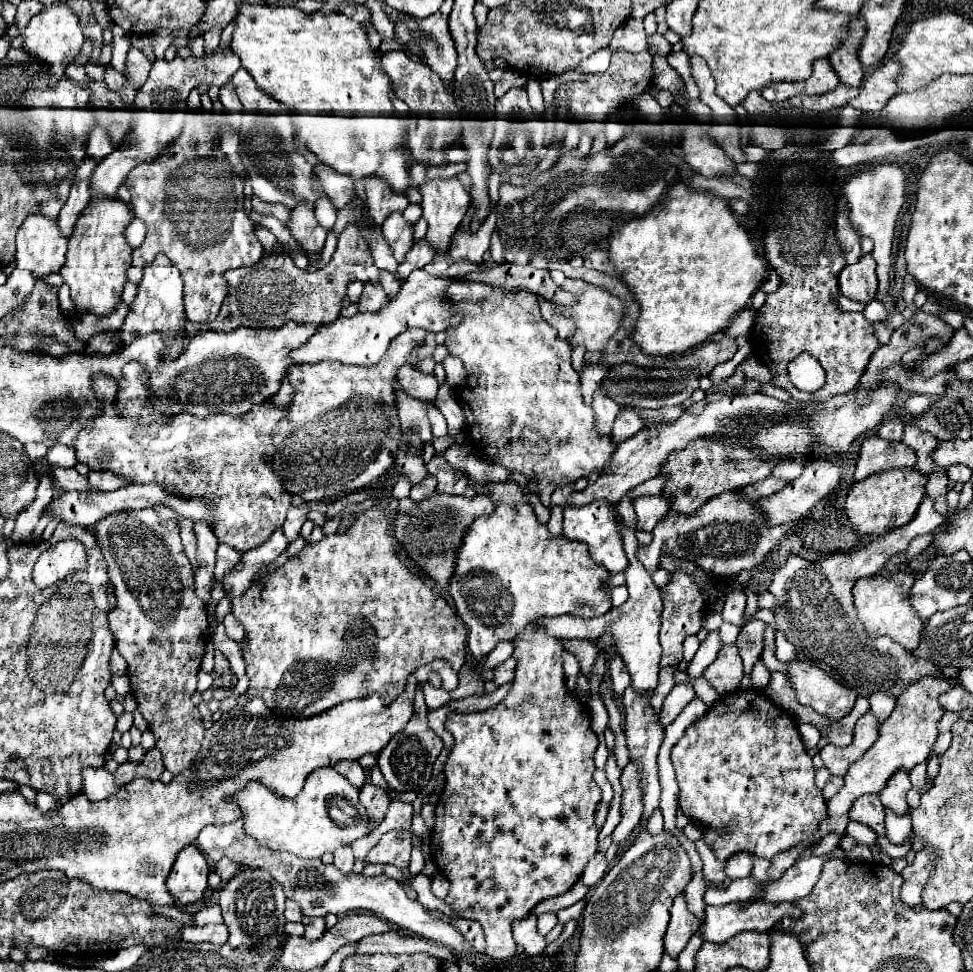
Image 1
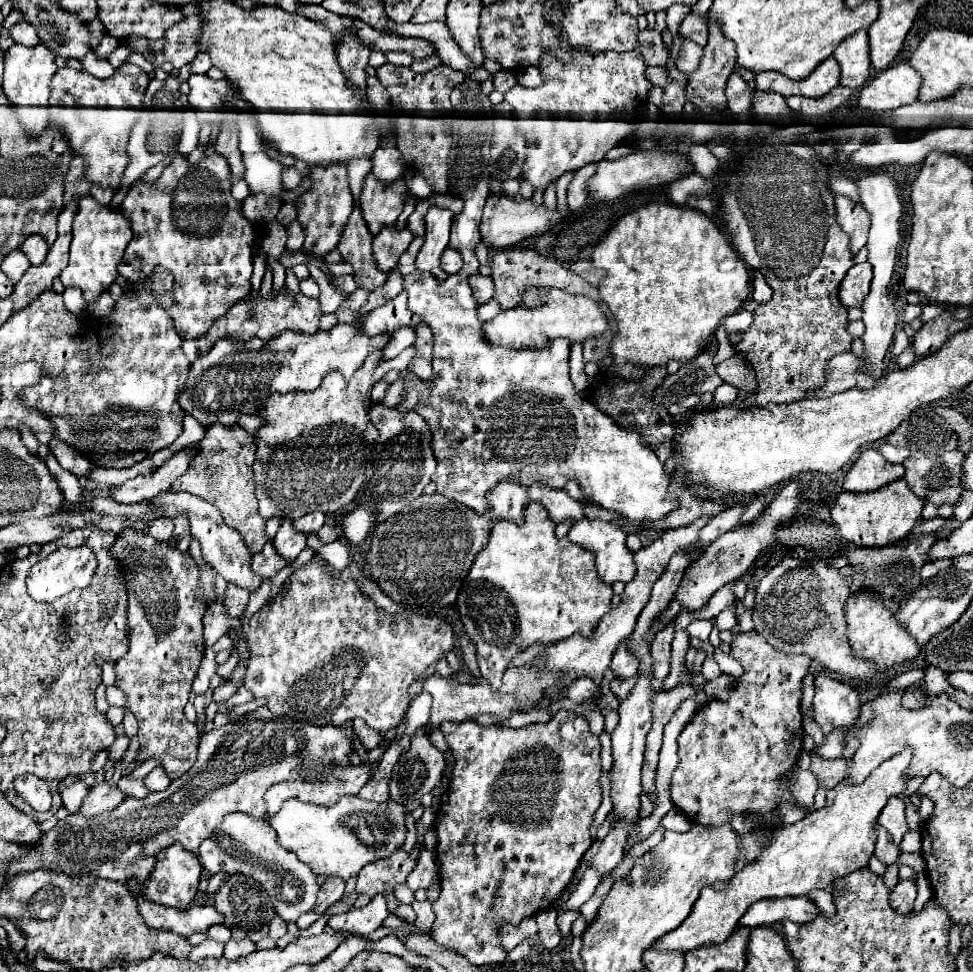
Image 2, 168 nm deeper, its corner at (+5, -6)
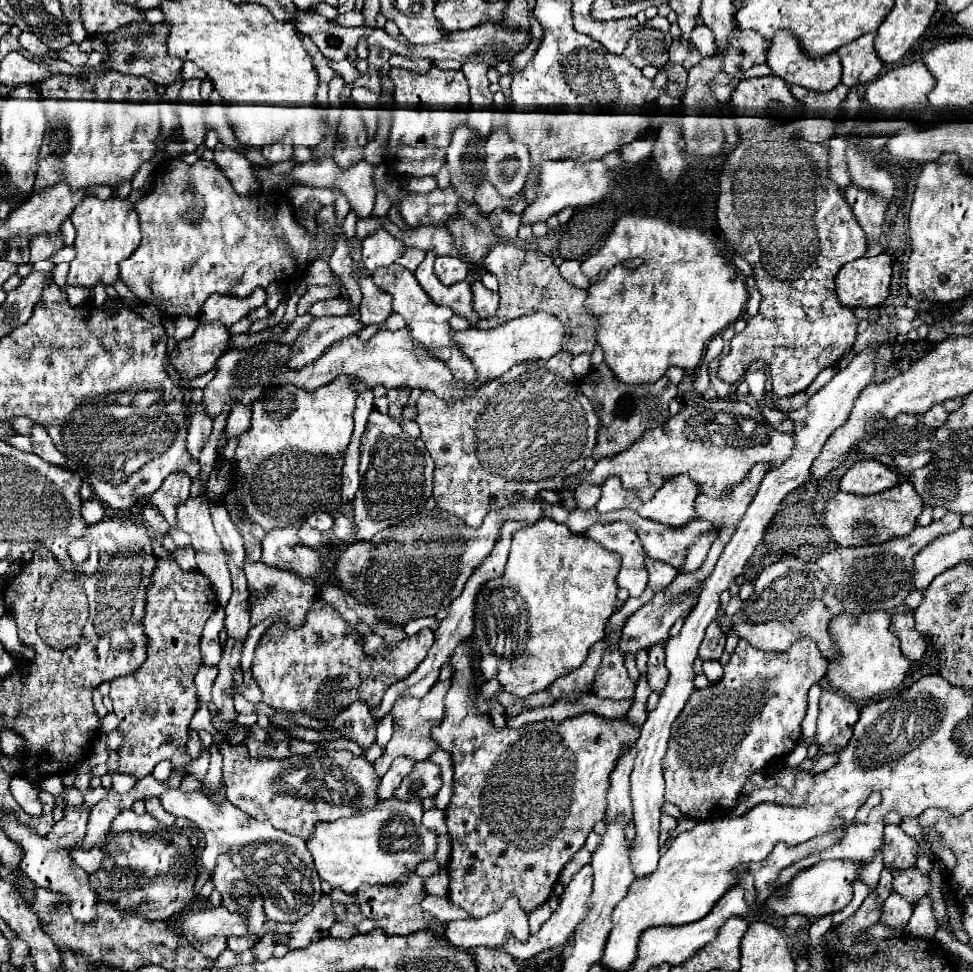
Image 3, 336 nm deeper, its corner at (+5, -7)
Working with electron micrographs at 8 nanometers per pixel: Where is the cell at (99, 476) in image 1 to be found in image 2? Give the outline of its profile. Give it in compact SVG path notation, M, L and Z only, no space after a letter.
M191 444L179 452L175 452L153 476L135 476L127 482L111 488L111 498L123 504L137 504L147 498L157 496L163 490L169 490L173 480L183 474L189 466L189 458L193 456L197 444Z

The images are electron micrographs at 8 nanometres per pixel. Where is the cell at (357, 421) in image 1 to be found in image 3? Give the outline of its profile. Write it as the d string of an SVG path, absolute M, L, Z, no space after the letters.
M337 377L335 381L315 389L305 391L293 385L279 385L267 395L259 397L253 407L253 419L249 431L239 437L235 449L235 469L243 475L243 483L237 489L247 517L261 525L265 531L275 527L285 527L305 519L317 511L335 515L341 507L341 469L343 457L353 433L353 409L355 409L355 379Z

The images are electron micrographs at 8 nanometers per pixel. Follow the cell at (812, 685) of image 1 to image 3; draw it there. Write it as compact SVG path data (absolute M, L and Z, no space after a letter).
M833 689L823 691L819 707L821 713L817 719L815 743L823 749L823 753L837 753L849 743L853 725L859 719L859 709L845 695Z

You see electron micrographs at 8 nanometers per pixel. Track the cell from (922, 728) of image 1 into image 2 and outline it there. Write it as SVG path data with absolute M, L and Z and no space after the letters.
M905 746L899 754L881 762L861 784L845 780L839 786L831 788L827 792L827 802L823 808L807 814L803 820L791 826L781 828L775 834L775 842L761 854L761 858L751 866L747 864L729 880L727 890L715 892L711 886L703 888L685 922L673 932L659 938L653 946L687 952L693 948L701 948L703 944L725 942L725 938L729 938L739 918L753 902L763 898L801 896L819 886L831 892L833 880L865 868L875 848L873 822L891 796L903 796L907 790L909 780L905 780L905 770L911 762L911 752L913 750Z

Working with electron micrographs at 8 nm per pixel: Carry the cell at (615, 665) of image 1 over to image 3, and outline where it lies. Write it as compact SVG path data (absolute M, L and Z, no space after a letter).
M663 591L653 597L647 605L643 605L637 613L629 617L623 627L621 653L637 653L639 649L649 649L651 645L665 641L669 637L669 629L673 623L695 605L695 595L687 593L675 599L675 603L665 603Z

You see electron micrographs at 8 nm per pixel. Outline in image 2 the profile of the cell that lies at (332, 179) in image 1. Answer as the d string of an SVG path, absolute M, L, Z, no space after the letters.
M357 210L355 214L349 216L341 240L337 244L337 250L345 260L351 262L357 284L369 290L377 288L387 276L385 272L377 270L371 246L373 246L373 236L361 216L361 210Z

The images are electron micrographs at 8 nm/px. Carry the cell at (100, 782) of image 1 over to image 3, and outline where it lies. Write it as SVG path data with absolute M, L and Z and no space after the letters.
M49 775L49 777L41 779L39 787L45 789L45 791L49 791L53 797L63 797L65 795L65 785L61 783L61 779L57 775Z

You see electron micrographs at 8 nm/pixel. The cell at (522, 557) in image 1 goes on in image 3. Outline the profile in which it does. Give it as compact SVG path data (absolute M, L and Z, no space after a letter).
M539 519L535 525L517 531L513 535L505 573L499 579L485 583L477 595L475 643L481 653L481 675L485 679L497 679L505 691L525 699L581 667L589 649L605 637L605 625L617 609L615 601L619 587L615 577L619 567L621 557L617 553L607 551L603 545L583 535L573 535L569 527L559 525L553 519Z

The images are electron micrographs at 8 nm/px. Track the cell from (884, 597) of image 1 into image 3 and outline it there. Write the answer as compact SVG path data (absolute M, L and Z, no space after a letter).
M873 611L857 617L849 613L839 613L829 623L829 635L837 647L837 655L833 661L829 661L825 673L833 689L861 701L895 689L905 679L911 663L901 655L901 649L897 647L897 637L889 631L887 611Z

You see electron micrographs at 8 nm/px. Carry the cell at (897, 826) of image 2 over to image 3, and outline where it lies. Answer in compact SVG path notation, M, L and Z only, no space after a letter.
M887 825L885 839L887 839L885 855L883 855L885 869L911 869L911 867L915 867L917 843L913 837L909 837L899 825Z

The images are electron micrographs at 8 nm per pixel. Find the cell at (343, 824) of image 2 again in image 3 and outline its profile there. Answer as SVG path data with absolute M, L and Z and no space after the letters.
M397 797L379 801L377 809L365 811L349 819L337 819L335 823L317 823L307 847L315 859L319 877L333 887L341 887L345 893L355 893L361 885L397 885L405 883L407 875L417 869L421 861L433 859L437 853L437 833L421 823L423 805L419 799L403 801Z

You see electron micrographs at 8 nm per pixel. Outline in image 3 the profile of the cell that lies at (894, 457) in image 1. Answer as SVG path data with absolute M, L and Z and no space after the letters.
M857 461L839 481L841 491L853 495L875 495L887 491L899 483L899 477L893 469L885 467L879 461Z

